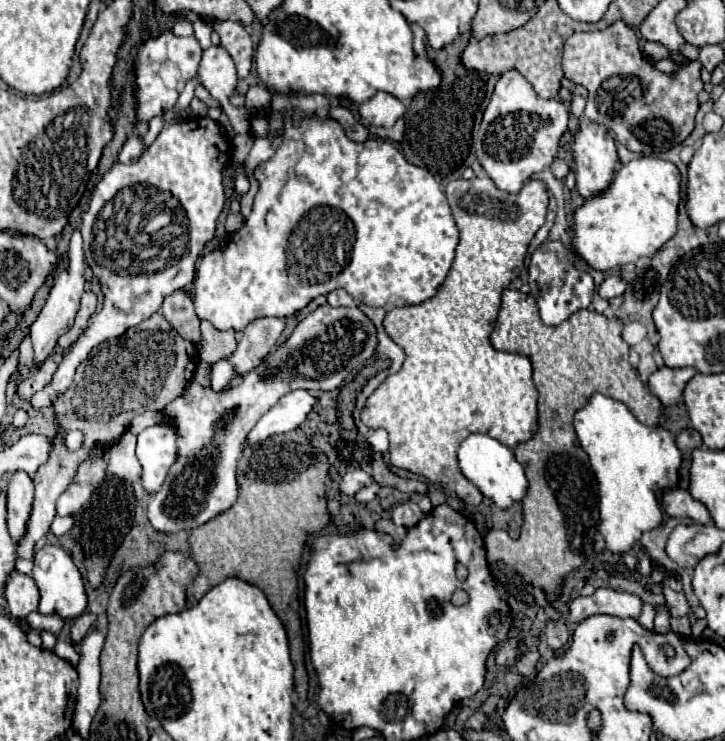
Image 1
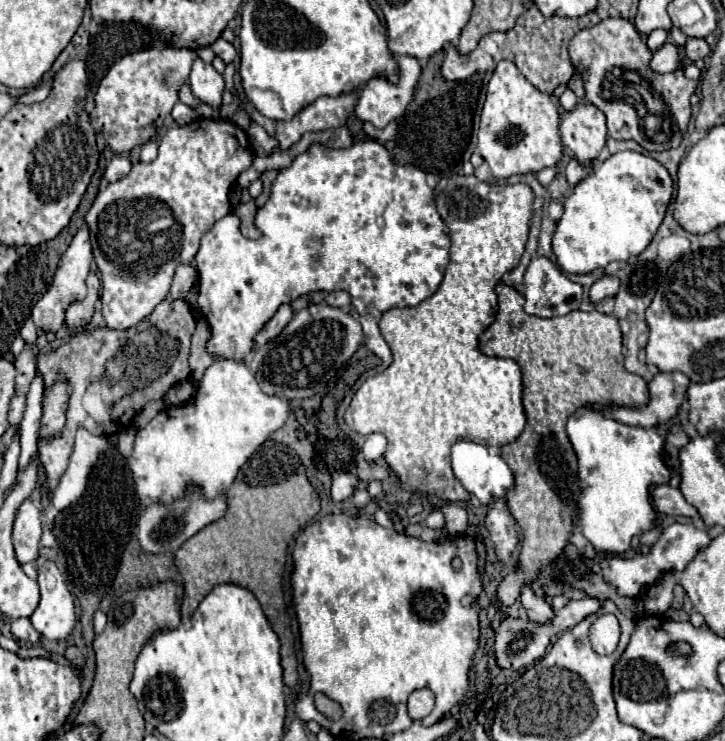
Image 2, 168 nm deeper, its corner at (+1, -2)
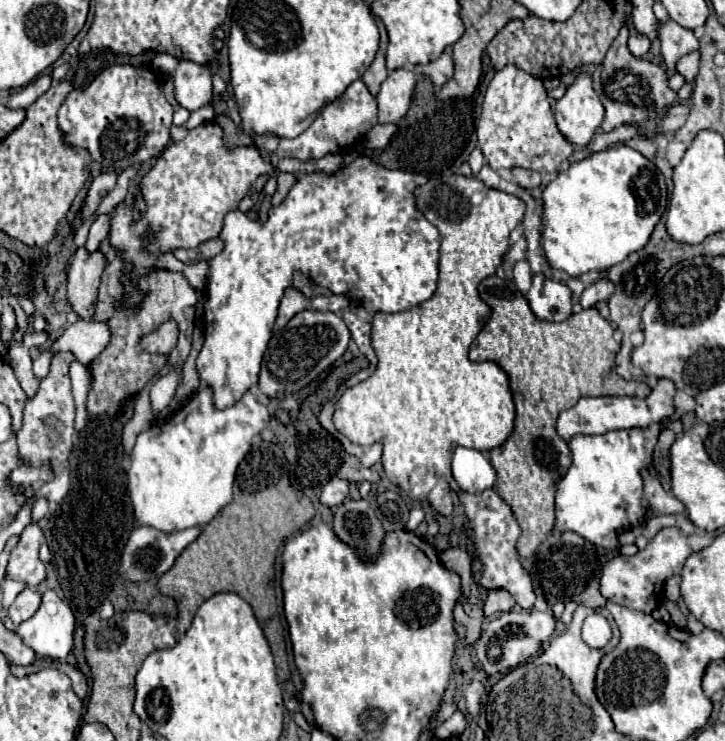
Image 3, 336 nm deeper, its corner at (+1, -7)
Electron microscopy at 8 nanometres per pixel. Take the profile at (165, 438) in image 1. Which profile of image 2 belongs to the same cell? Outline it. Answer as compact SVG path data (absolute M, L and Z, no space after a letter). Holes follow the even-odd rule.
M214 360L204 372L204 378L198 382L196 394L188 404L162 410L154 420L138 430L132 454L128 456L128 466L134 476L140 504L172 504L172 500L186 496L190 486L198 486L204 500L214 500L230 488L242 464L252 456L252 452L266 440L270 432L278 430L286 422L286 418L288 400L264 394L244 362Z

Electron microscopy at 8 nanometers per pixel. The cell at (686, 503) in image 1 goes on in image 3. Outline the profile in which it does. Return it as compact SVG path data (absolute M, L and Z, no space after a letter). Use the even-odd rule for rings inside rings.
M652 471L644 473L644 495L650 503L650 507L660 515L674 515L684 513L684 503L680 503L672 493L666 493L660 485L660 481L654 477Z

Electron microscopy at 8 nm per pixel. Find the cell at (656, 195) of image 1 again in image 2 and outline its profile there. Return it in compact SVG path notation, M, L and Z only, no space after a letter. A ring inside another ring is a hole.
M616 152L600 162L592 174L582 178L570 196L564 200L564 214L556 222L552 236L552 250L558 258L558 266L570 274L588 274L596 268L604 268L610 262L626 262L630 256L638 256L654 238L666 208L672 198L672 178L668 170L650 156L640 152Z

